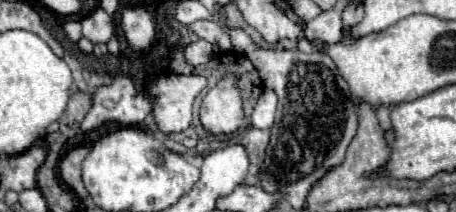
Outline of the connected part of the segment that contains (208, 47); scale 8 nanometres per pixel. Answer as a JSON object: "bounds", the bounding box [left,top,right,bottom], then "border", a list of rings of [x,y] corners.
{"bounds":[185,40,214,66],"border":[[[197,40],[185,50],[186,61],[194,66],[208,62],[212,56],[214,56],[214,46],[206,40]]]}

